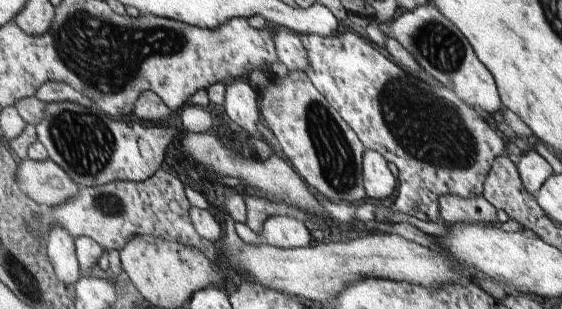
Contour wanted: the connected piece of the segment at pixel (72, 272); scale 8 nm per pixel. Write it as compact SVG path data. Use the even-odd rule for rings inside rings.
M54 223L49 230L49 255L58 278L66 284L75 284L82 276L75 249L75 238L66 227Z

